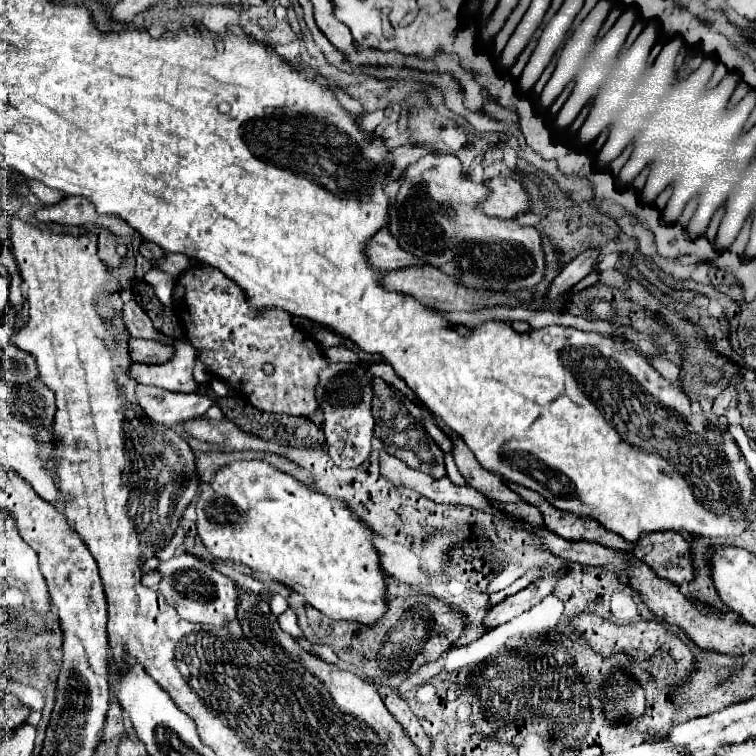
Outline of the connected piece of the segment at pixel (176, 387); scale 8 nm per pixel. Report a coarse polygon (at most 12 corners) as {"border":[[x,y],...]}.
{"border":[[175,342],[175,358],[165,364],[137,364],[129,376],[139,384],[169,392],[197,392],[195,356]]}

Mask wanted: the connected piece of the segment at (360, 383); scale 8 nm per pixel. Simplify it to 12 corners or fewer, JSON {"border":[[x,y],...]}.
{"border":[[327,364],[315,386],[339,468],[371,454],[373,374]]}

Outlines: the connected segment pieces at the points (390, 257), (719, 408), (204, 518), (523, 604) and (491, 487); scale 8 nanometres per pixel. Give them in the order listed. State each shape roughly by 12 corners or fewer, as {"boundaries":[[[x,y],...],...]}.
{"boundaries":[[[387,228],[375,234],[367,256],[375,268],[425,264],[403,250]],[[729,384],[717,396],[713,412],[723,416],[737,408],[737,388]],[[237,460],[197,500],[215,560],[375,626],[385,572],[347,502]],[[539,578],[491,608],[485,630],[507,624],[551,594],[553,578]],[[441,420],[439,428],[451,436],[453,458],[467,480],[499,504],[521,498],[507,488],[501,476],[479,466],[473,452]]]}

